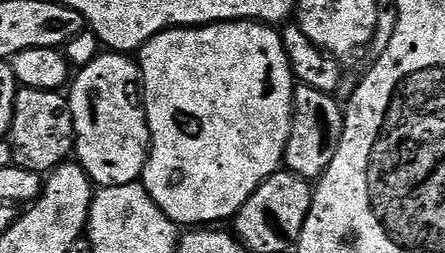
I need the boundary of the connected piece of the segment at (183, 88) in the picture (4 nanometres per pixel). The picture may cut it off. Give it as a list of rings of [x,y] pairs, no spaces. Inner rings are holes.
[[[225,20],[219,24],[201,24],[198,28],[165,28],[156,34],[136,53],[140,73],[140,95],[146,109],[150,127],[150,157],[140,183],[156,202],[161,212],[179,226],[218,226],[221,220],[229,221],[256,194],[256,190],[272,173],[283,167],[290,131],[294,125],[294,71],[290,69],[288,54],[282,45],[282,34],[277,27],[256,20]]]

